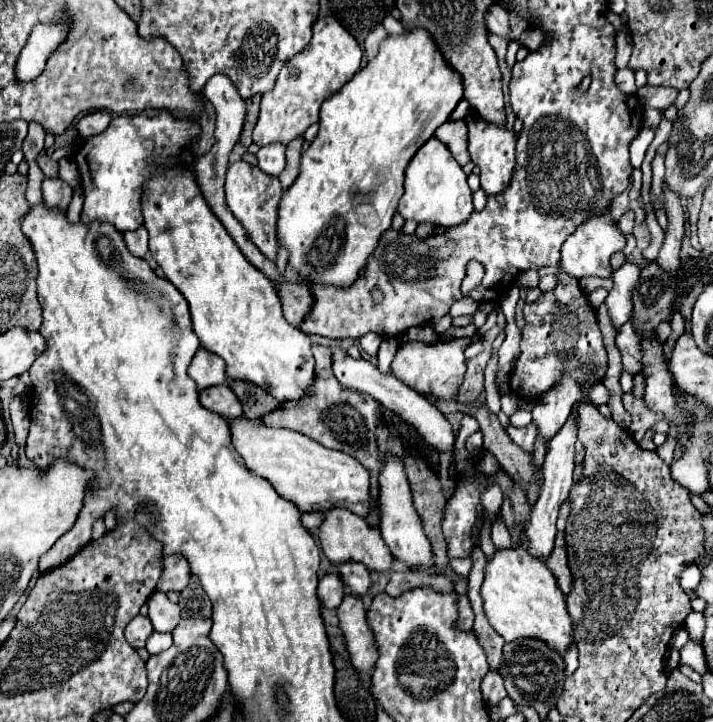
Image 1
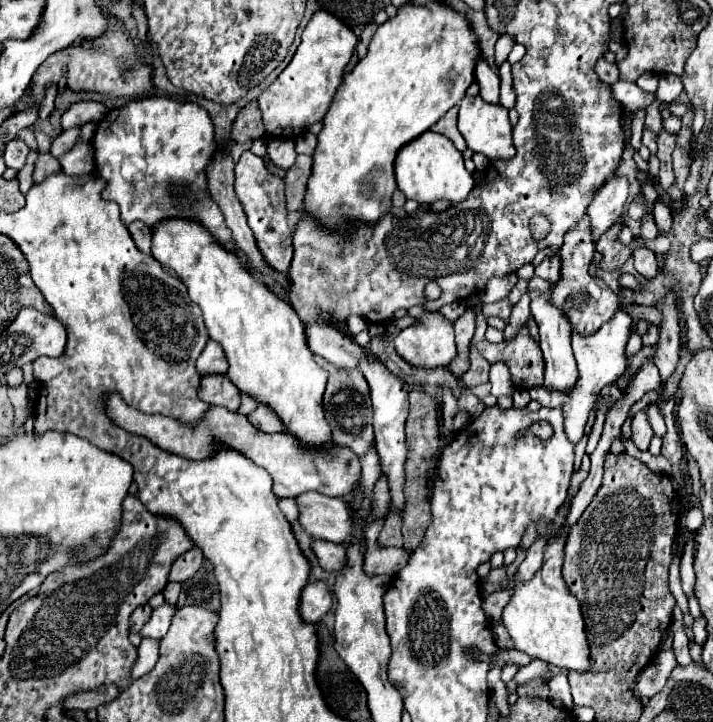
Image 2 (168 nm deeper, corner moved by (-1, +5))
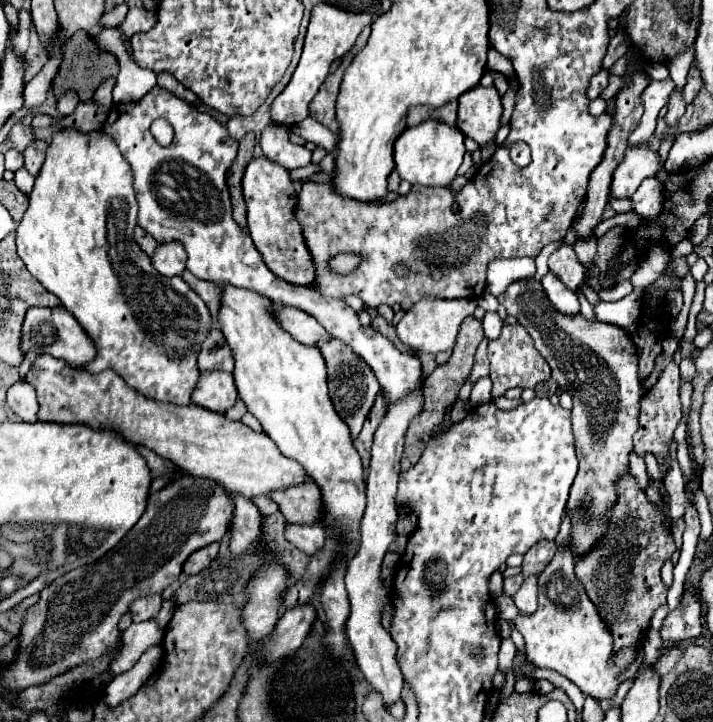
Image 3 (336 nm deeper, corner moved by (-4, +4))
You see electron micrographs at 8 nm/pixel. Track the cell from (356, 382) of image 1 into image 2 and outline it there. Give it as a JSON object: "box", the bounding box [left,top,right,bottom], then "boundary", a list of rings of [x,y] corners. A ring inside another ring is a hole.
{"box":[305,325,373,369],"boundary":[[[305,325],[305,331],[309,349],[339,369],[359,369],[361,361],[373,361],[369,351],[331,325]]]}

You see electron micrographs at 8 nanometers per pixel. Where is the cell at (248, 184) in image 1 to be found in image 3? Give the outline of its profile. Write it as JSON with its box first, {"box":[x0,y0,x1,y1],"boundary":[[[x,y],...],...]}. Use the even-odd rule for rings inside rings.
{"box":[242,158,316,286],"boundary":[[[254,158],[246,174],[242,178],[244,188],[244,200],[248,206],[248,232],[262,254],[266,266],[282,280],[296,284],[296,286],[312,286],[316,278],[316,266],[312,260],[312,254],[306,246],[306,240],[302,236],[302,226],[298,224],[294,210],[296,210],[296,190],[290,180],[290,174],[266,160],[266,158]]]}

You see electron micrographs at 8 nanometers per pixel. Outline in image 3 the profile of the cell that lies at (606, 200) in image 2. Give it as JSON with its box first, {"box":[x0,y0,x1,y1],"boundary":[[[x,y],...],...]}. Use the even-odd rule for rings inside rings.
{"box":[610,144,662,198],"boundary":[[[650,144],[628,146],[624,160],[612,176],[610,194],[616,198],[630,198],[646,178],[654,178],[662,170],[662,158]]]}

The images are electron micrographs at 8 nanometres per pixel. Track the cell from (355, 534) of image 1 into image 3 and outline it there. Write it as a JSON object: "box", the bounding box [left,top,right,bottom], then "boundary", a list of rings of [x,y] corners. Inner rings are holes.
{"box":[270,480,322,522],"boundary":[[[306,480],[304,484],[290,486],[284,490],[274,490],[270,494],[270,500],[278,504],[286,522],[322,522],[320,490],[312,480]]]}

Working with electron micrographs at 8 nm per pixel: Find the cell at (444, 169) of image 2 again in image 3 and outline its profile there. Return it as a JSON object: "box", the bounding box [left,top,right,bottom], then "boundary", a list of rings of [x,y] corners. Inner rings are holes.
{"box":[394,120,466,186],"boundary":[[[424,120],[416,126],[408,126],[394,146],[394,164],[402,180],[422,186],[448,186],[466,154],[464,132],[440,120]]]}

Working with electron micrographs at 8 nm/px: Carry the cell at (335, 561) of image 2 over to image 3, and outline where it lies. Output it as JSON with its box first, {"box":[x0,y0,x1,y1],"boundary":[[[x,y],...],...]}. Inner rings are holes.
{"box":[284,524,326,556],"boundary":[[[288,524],[284,536],[286,536],[286,540],[288,540],[290,544],[294,544],[298,550],[302,550],[302,552],[308,554],[308,556],[312,556],[314,552],[318,552],[318,550],[324,546],[326,530],[324,530],[322,526],[316,526],[316,524],[306,524],[306,526]]]}

